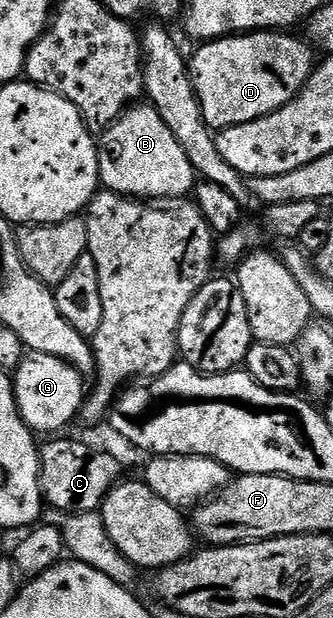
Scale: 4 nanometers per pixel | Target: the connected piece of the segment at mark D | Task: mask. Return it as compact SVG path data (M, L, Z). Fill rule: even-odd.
M249 32L233 34L215 40L205 41L190 58L192 87L196 93L198 104L202 108L202 116L213 131L219 132L246 124L250 120L258 120L278 108L282 108L290 100L294 100L302 87L308 82L314 69L314 51L303 37L295 38L292 32Z

